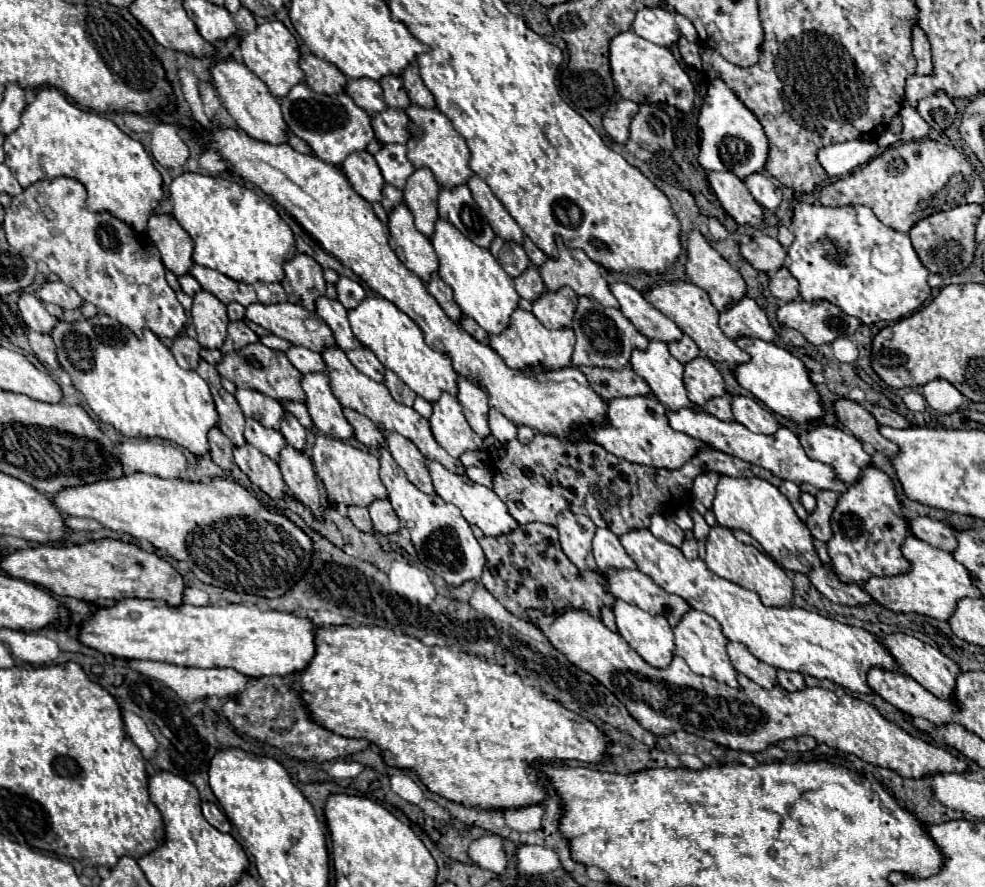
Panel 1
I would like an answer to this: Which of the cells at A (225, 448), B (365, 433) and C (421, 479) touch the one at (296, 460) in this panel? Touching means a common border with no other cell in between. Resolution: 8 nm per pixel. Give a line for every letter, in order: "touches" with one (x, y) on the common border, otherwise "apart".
A: apart
B: apart
C: apart

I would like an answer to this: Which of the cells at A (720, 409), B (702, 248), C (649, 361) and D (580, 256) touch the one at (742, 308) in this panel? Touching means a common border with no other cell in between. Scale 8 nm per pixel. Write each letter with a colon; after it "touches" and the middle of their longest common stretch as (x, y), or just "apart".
A: apart
B: touches (732, 303)
C: apart
D: apart

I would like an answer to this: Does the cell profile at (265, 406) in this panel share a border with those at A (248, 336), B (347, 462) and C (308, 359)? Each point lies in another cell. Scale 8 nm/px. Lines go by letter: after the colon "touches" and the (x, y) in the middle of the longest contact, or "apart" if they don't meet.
A: apart
B: apart
C: apart

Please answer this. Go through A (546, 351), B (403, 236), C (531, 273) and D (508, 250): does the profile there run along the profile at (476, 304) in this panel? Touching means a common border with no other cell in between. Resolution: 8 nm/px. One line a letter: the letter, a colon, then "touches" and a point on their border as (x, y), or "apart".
A: touches (507, 326)
B: touches (435, 254)
C: touches (514, 287)
D: touches (500, 263)

